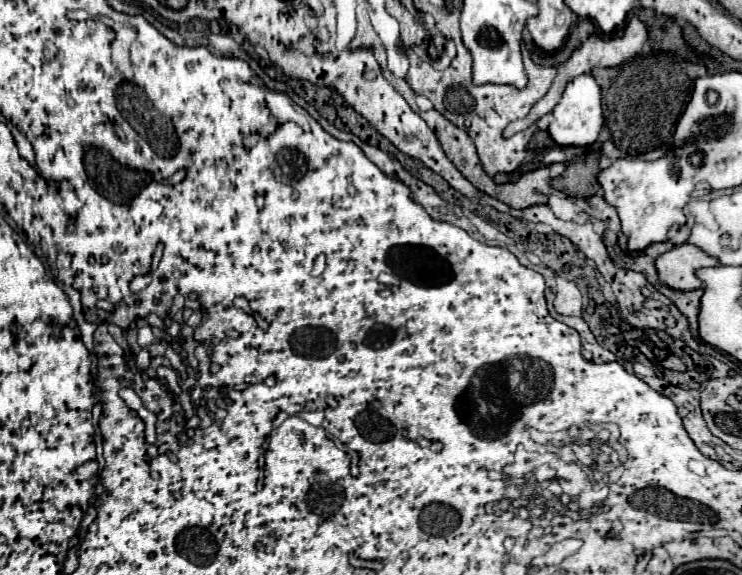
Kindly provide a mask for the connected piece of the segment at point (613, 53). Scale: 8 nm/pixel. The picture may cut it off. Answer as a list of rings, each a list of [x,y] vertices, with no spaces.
[[[637,16],[631,18],[631,22],[629,22],[627,28],[625,28],[625,34],[621,34],[621,36],[607,38],[607,36],[591,34],[591,36],[587,38],[587,42],[585,42],[581,48],[577,48],[565,64],[561,64],[561,68],[559,68],[559,72],[557,72],[557,76],[555,76],[555,80],[553,80],[553,84],[551,84],[547,96],[543,96],[543,100],[539,100],[539,102],[531,108],[531,112],[527,114],[527,118],[521,118],[521,120],[511,122],[511,124],[505,128],[503,138],[511,138],[513,134],[517,134],[517,132],[521,132],[521,130],[527,130],[527,128],[529,128],[531,124],[535,124],[539,118],[543,118],[545,114],[553,112],[555,104],[559,102],[559,98],[561,98],[561,94],[563,94],[563,90],[565,90],[565,86],[571,82],[573,76],[591,72],[591,68],[595,68],[595,66],[599,66],[599,68],[613,68],[613,66],[619,66],[619,64],[623,64],[625,60],[629,60],[631,56],[639,54],[639,52],[643,50],[643,44],[645,44],[645,42],[647,42],[647,28],[645,28],[645,24],[643,24]]]

